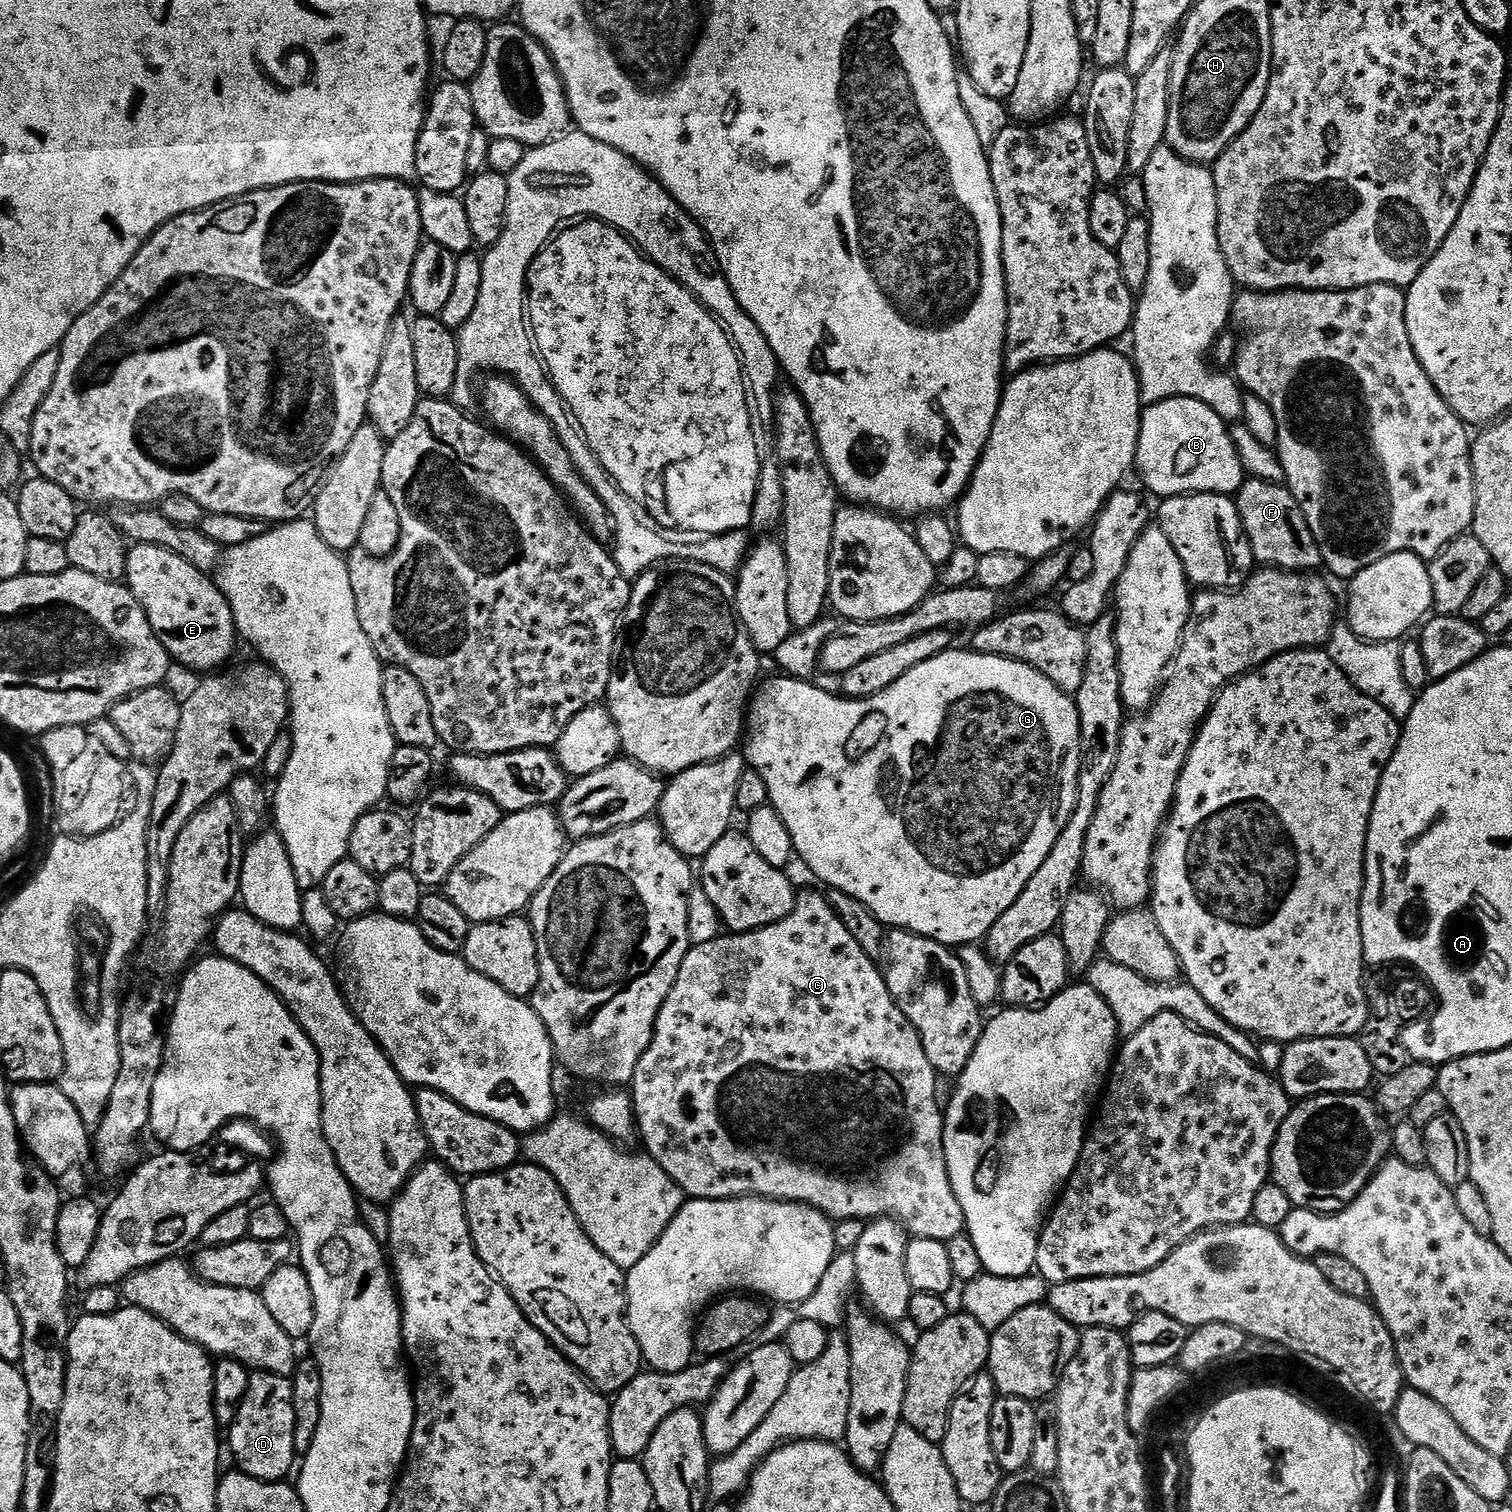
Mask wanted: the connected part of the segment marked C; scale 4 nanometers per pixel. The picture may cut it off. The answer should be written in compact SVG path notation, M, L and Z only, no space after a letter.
M800 892L796 897L796 905L778 922L768 924L765 928L755 928L749 932L732 932L731 934L722 934L714 938L714 942L705 944L692 944L689 947L686 958L682 958L682 966L678 970L678 978L662 1006L662 1010L656 1019L656 1029L652 1035L650 1046L646 1054L642 1054L642 1062L638 1062L638 1070L634 1070L634 1078L630 1085L630 1095L632 1098L632 1109L636 1112L636 1126L639 1139L644 1139L643 1151L651 1156L670 1178L674 1178L676 1185L684 1191L685 1197L693 1200L734 1200L738 1196L764 1196L767 1200L792 1200L795 1204L808 1204L811 1208L816 1208L824 1212L833 1221L842 1220L863 1220L871 1222L877 1218L891 1218L900 1221L905 1229L913 1237L934 1238L935 1240L948 1241L950 1238L961 1235L965 1231L964 1215L962 1206L958 1206L958 1198L954 1194L954 1186L950 1186L950 1174L946 1166L946 1154L944 1153L944 1112L942 1104L936 1101L936 1080L938 1074L930 1066L930 1058L926 1058L926 1050L922 1046L920 1036L914 1030L914 1026L898 1010L894 998L890 994L888 984L884 981L883 971L878 967L877 961L871 960L858 946L854 934L846 930L842 918L832 909L832 904L828 901L827 895L820 892Z

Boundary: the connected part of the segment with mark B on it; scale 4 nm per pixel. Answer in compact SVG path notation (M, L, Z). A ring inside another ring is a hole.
M1194 398L1163 400L1143 409L1135 467L1138 472L1140 468L1145 486L1156 498L1184 496L1187 492L1232 496L1246 479L1229 425L1210 406Z

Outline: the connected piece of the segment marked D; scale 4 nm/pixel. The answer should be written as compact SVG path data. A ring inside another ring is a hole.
M253 1371L246 1398L242 1398L242 1406L238 1406L234 1422L226 1429L226 1444L232 1447L235 1467L255 1480L287 1481L292 1472L292 1463L298 1460L294 1446L295 1425L291 1379L269 1372Z

